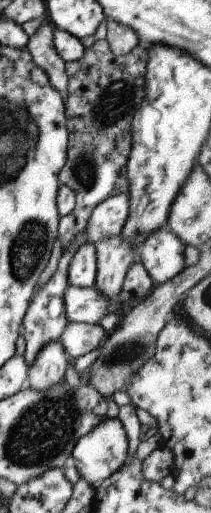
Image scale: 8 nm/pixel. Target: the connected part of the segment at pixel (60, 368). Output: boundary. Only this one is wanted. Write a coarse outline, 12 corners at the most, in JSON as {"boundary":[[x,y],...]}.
{"boundary":[[60,339],[46,344],[28,372],[32,390],[65,381],[68,360]]}

